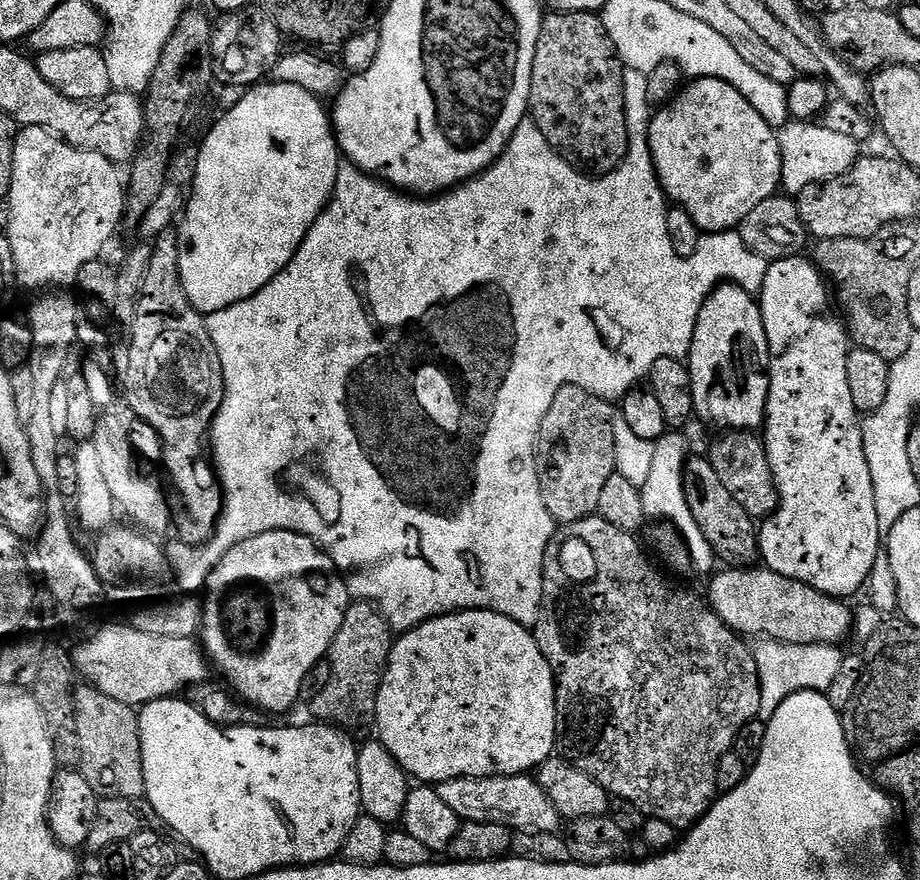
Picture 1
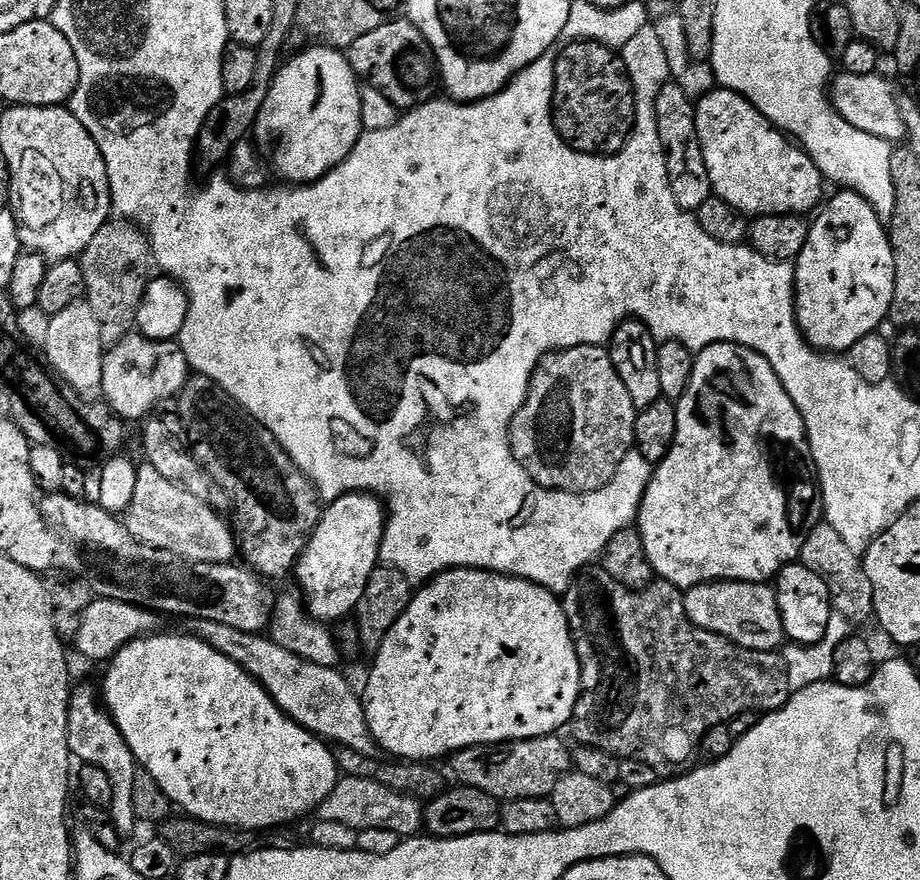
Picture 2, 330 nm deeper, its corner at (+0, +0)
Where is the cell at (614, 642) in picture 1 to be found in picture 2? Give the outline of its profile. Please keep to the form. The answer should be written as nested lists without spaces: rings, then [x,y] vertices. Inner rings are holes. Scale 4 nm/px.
[[[589,566],[576,576],[572,580],[572,585],[562,593],[562,603],[568,619],[568,629],[572,635],[572,645],[576,648],[580,663],[580,697],[574,706],[574,714],[570,721],[570,729],[572,728],[573,734],[576,735],[575,743],[605,751],[619,761],[633,760],[645,763],[646,766],[652,767],[660,778],[675,778],[689,771],[693,763],[691,760],[700,752],[702,738],[714,726],[728,725],[738,714],[777,712],[791,693],[790,684],[787,682],[787,666],[784,665],[784,657],[779,651],[755,652],[749,648],[739,648],[733,640],[728,640],[717,632],[699,628],[697,624],[690,622],[686,614],[684,592],[665,580],[657,579],[641,592],[631,592],[629,588],[623,588],[618,582],[614,582],[614,578],[610,578],[610,574],[606,574],[603,567]]]

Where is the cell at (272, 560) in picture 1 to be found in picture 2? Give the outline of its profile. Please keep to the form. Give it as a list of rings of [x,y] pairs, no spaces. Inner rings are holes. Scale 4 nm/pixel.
[[[352,492],[321,511],[318,526],[294,569],[302,599],[314,619],[337,622],[355,613],[370,574],[380,564],[385,519],[385,505],[367,492]]]

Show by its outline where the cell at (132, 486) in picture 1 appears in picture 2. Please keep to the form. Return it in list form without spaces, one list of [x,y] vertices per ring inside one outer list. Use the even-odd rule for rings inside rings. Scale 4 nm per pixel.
[[[141,463],[136,469],[134,498],[126,513],[130,534],[146,546],[166,550],[183,560],[207,564],[231,564],[238,556],[238,540],[233,529],[220,521],[221,513],[199,501],[194,495],[167,481],[154,466]]]

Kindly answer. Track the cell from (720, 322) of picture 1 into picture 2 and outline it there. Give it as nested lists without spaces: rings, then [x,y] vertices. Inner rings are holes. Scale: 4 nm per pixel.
[[[709,344],[701,352],[695,353],[695,358],[690,386],[686,386],[686,394],[682,394],[682,398],[676,404],[678,426],[674,434],[674,442],[662,463],[655,465],[648,489],[642,498],[638,517],[642,546],[646,550],[646,558],[650,558],[653,573],[659,579],[670,582],[681,590],[699,584],[715,584],[717,580],[768,584],[775,581],[783,568],[795,565],[799,561],[802,546],[816,527],[822,512],[822,497],[818,487],[818,476],[812,463],[812,447],[808,445],[808,431],[798,406],[794,406],[794,398],[786,394],[786,386],[778,382],[778,374],[774,374],[774,366],[770,366],[770,362],[766,362],[762,354],[741,344]]]

